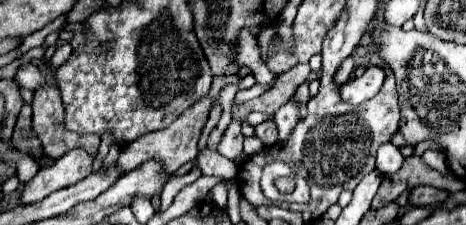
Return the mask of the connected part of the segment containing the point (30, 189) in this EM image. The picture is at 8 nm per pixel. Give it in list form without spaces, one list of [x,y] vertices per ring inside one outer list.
[[[84,149],[68,151],[64,157],[56,159],[54,165],[42,167],[40,173],[24,187],[20,195],[20,205],[42,201],[50,193],[66,189],[76,181],[82,181],[92,173],[92,161],[94,157],[90,157]]]

